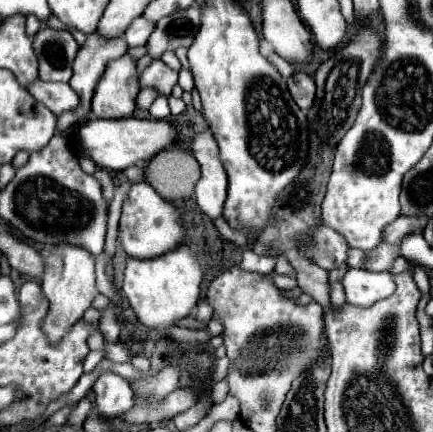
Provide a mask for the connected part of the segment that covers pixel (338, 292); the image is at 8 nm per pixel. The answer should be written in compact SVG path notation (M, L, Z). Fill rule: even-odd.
M332 284L330 288L332 288L330 296L332 296L332 304L334 304L332 308L334 308L334 312L338 312L340 306L344 306L344 302L346 302L344 300L344 288L342 288L342 284Z

